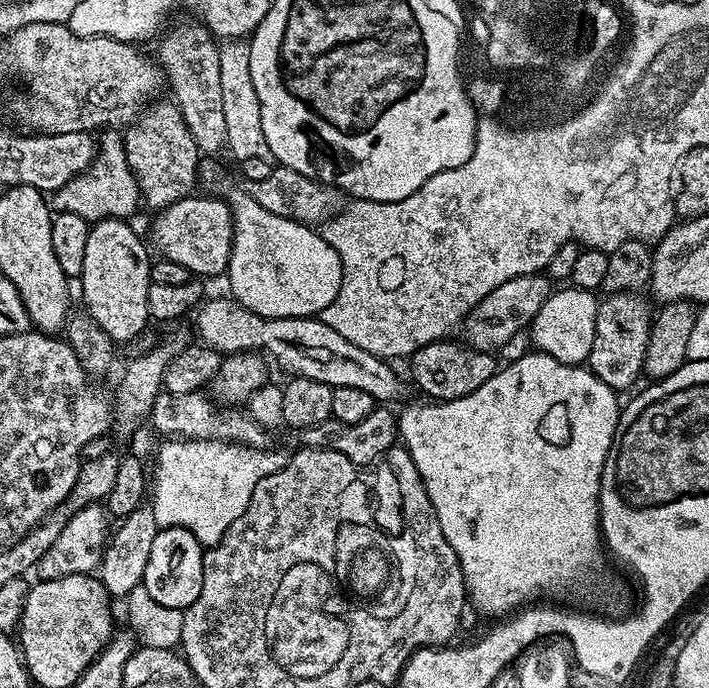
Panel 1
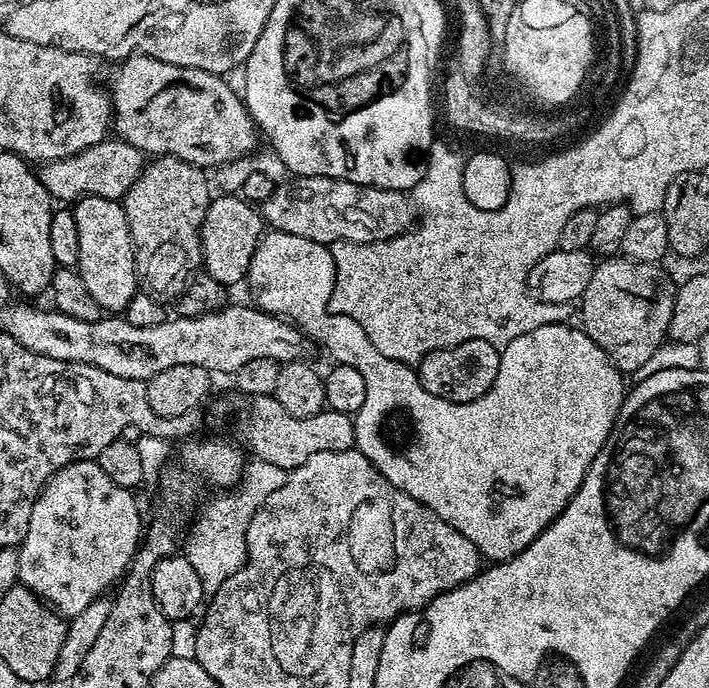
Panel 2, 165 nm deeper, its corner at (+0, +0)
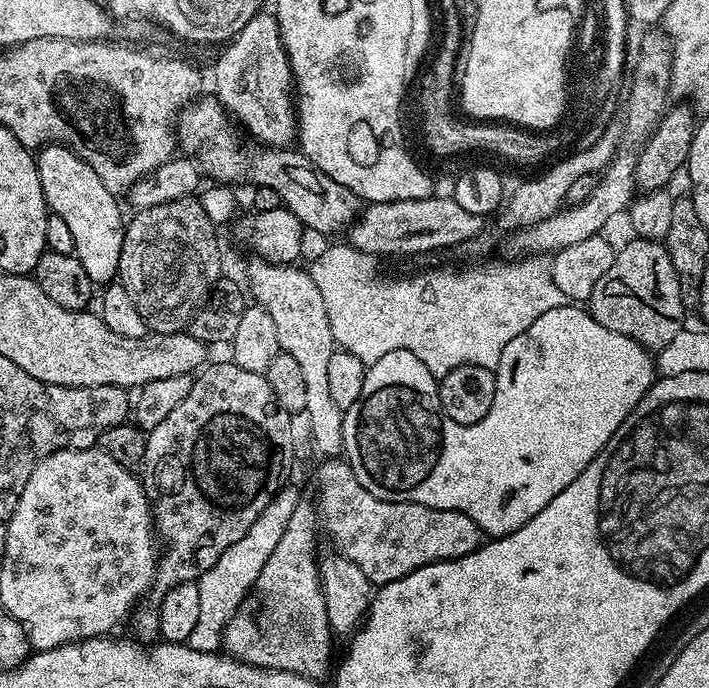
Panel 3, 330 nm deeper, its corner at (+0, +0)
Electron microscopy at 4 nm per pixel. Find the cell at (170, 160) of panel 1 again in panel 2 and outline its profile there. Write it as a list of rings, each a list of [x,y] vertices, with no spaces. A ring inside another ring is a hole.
[[[157,156],[145,163],[140,176],[123,196],[126,222],[130,226],[132,246],[136,250],[136,275],[143,287],[157,298],[179,297],[187,286],[189,277],[201,267],[200,231],[210,203],[208,188],[210,189],[210,180],[205,169],[197,168],[177,156]]]

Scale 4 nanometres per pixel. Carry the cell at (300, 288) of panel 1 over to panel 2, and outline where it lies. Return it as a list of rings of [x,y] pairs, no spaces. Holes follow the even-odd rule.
[[[273,230],[265,231],[264,235],[261,236],[258,246],[254,250],[254,258],[250,258],[246,277],[248,292],[252,295],[251,303],[255,307],[261,308],[264,312],[271,312],[273,316],[279,316],[299,326],[306,333],[309,341],[316,343],[317,340],[333,356],[333,361],[336,364],[354,366],[354,370],[358,370],[362,374],[362,378],[366,378],[366,398],[362,402],[362,410],[354,413],[356,425],[354,447],[367,460],[372,461],[372,465],[382,474],[382,478],[386,478],[386,482],[394,485],[399,492],[410,494],[410,498],[422,502],[422,506],[434,510],[434,514],[438,514],[438,518],[442,518],[442,522],[454,526],[454,530],[458,530],[458,534],[466,534],[466,538],[470,538],[470,542],[474,542],[474,546],[480,551],[481,557],[485,561],[509,560],[517,556],[522,550],[526,550],[526,546],[530,546],[530,542],[534,542],[534,538],[538,538],[538,534],[542,534],[542,530],[546,530],[546,526],[550,526],[554,522],[554,518],[558,518],[558,514],[562,514],[562,510],[568,505],[570,498],[574,498],[578,486],[582,486],[594,458],[604,448],[606,438],[616,425],[620,407],[624,404],[625,377],[609,360],[607,354],[587,336],[582,327],[571,328],[568,324],[545,322],[542,326],[538,326],[538,330],[530,330],[530,334],[522,334],[522,338],[514,338],[514,342],[504,345],[500,354],[498,378],[494,378],[494,386],[490,386],[490,390],[486,394],[482,394],[482,398],[461,404],[451,404],[446,398],[438,398],[424,389],[415,367],[386,358],[386,354],[378,351],[374,347],[374,342],[370,342],[370,338],[366,338],[366,330],[362,330],[362,326],[358,326],[358,322],[345,316],[334,316],[329,313],[328,303],[330,302],[330,294],[334,290],[335,281],[336,267],[329,245],[319,244],[310,238]]]

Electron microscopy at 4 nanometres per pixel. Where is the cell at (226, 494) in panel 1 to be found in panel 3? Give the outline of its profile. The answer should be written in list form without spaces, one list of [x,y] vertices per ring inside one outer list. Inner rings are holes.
[[[292,482],[285,483],[284,487],[276,493],[276,497],[266,506],[266,510],[262,510],[256,524],[250,526],[246,535],[238,538],[238,542],[234,542],[234,546],[225,550],[222,558],[218,558],[218,562],[214,566],[210,566],[210,570],[206,570],[206,574],[200,576],[198,581],[198,626],[194,626],[190,638],[186,641],[188,647],[203,652],[214,652],[221,647],[224,628],[227,626],[229,618],[235,616],[243,605],[240,603],[243,602],[244,595],[253,591],[258,574],[262,574],[262,566],[272,553],[273,538],[279,538],[283,534],[284,527],[290,522],[297,503],[295,486],[292,485]]]

